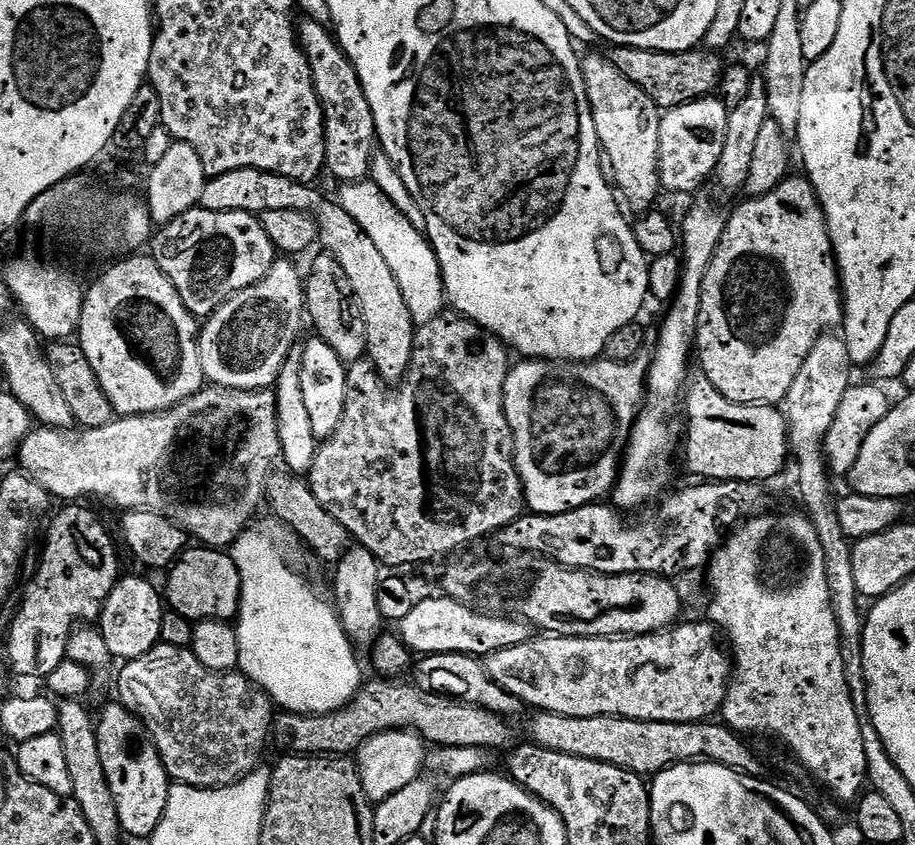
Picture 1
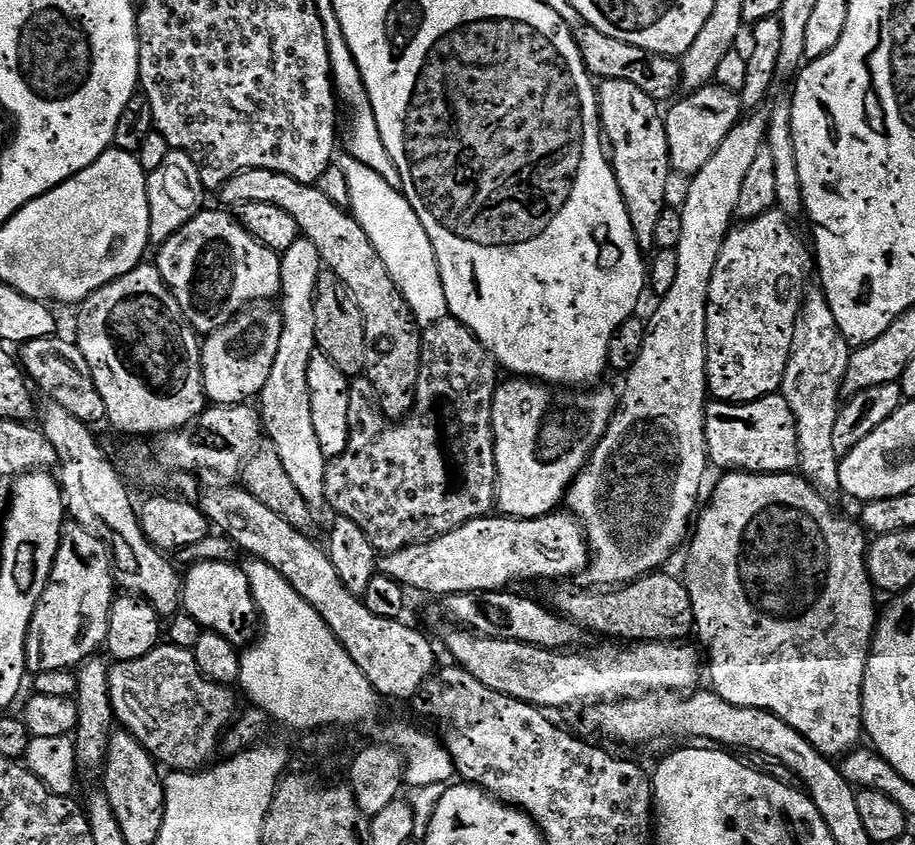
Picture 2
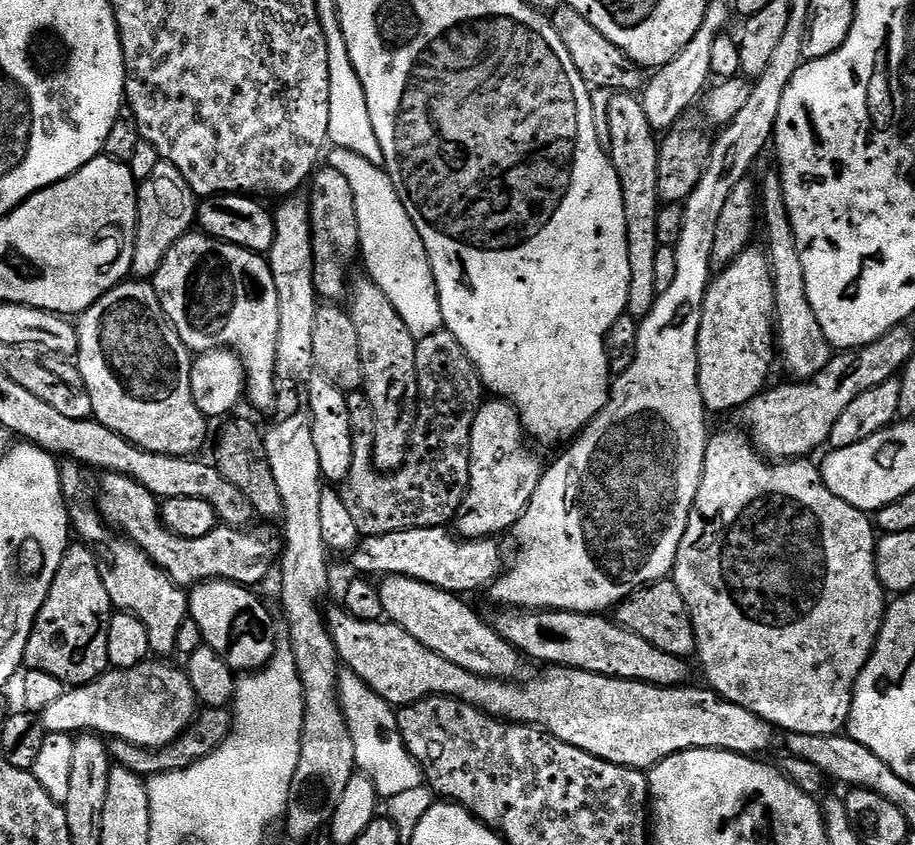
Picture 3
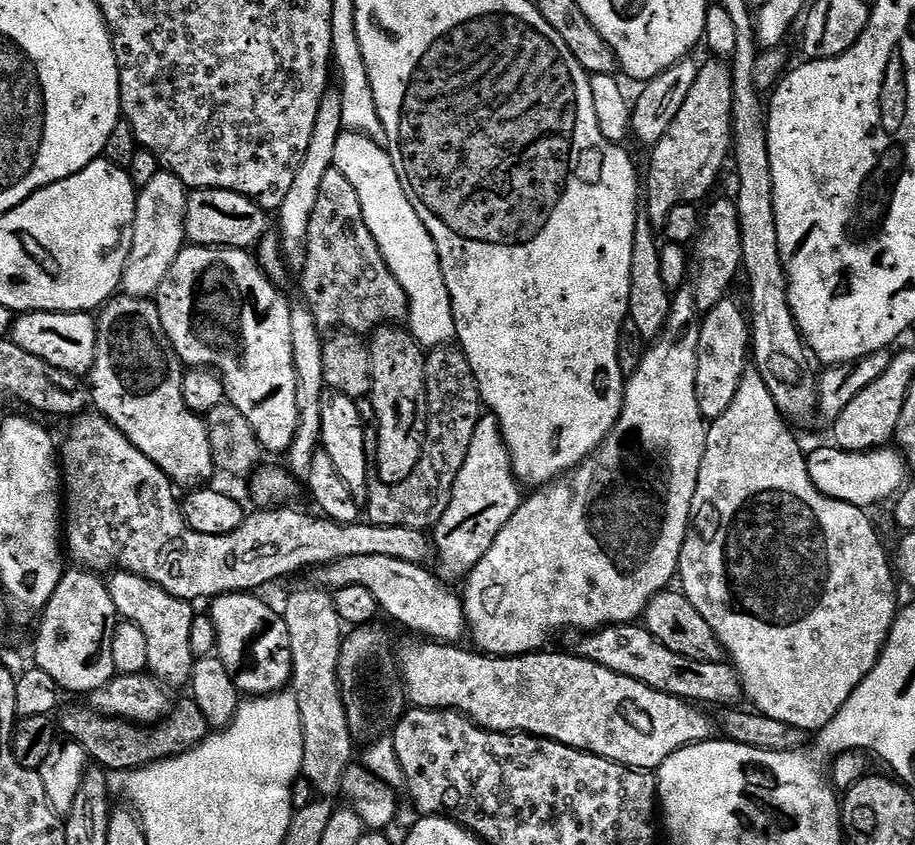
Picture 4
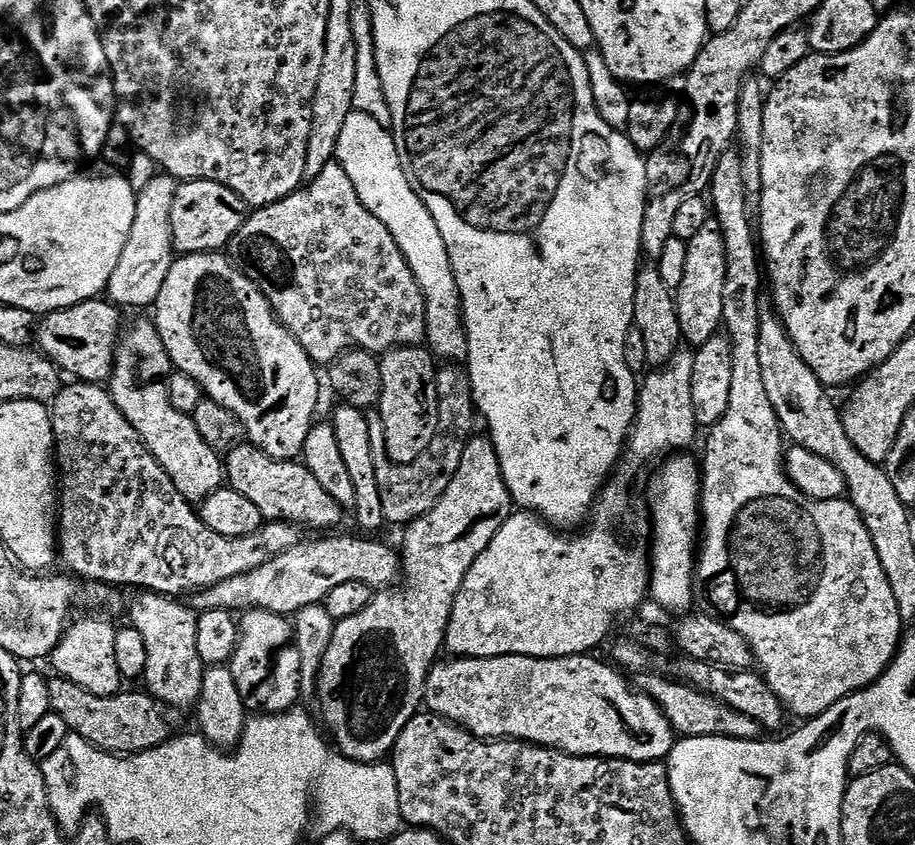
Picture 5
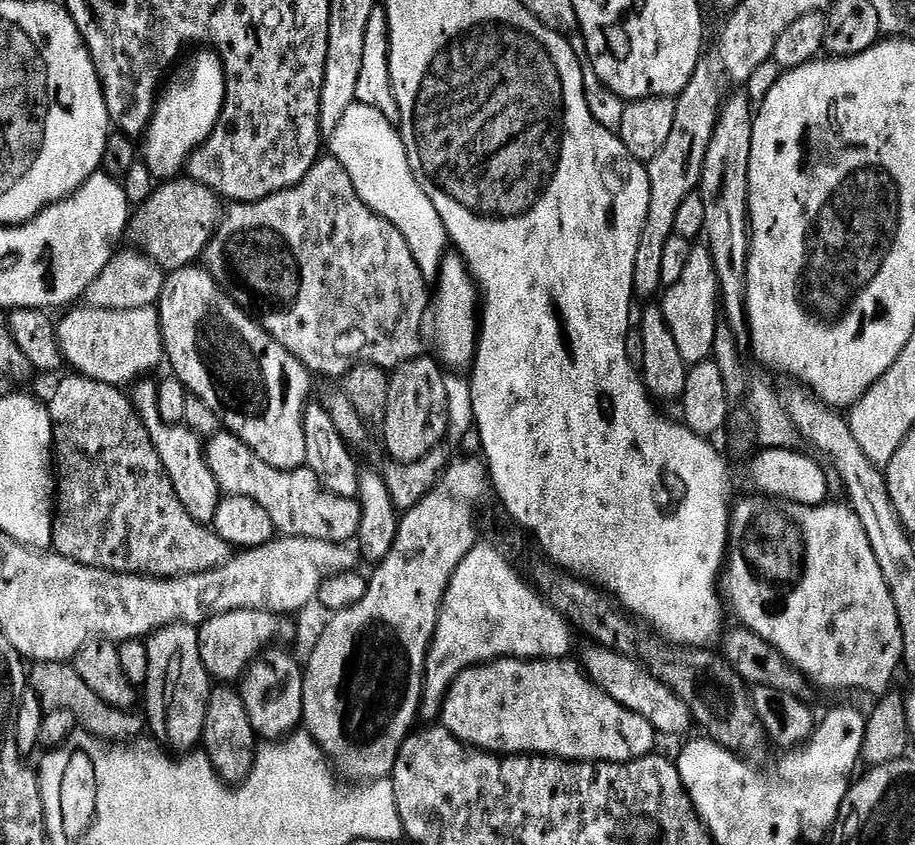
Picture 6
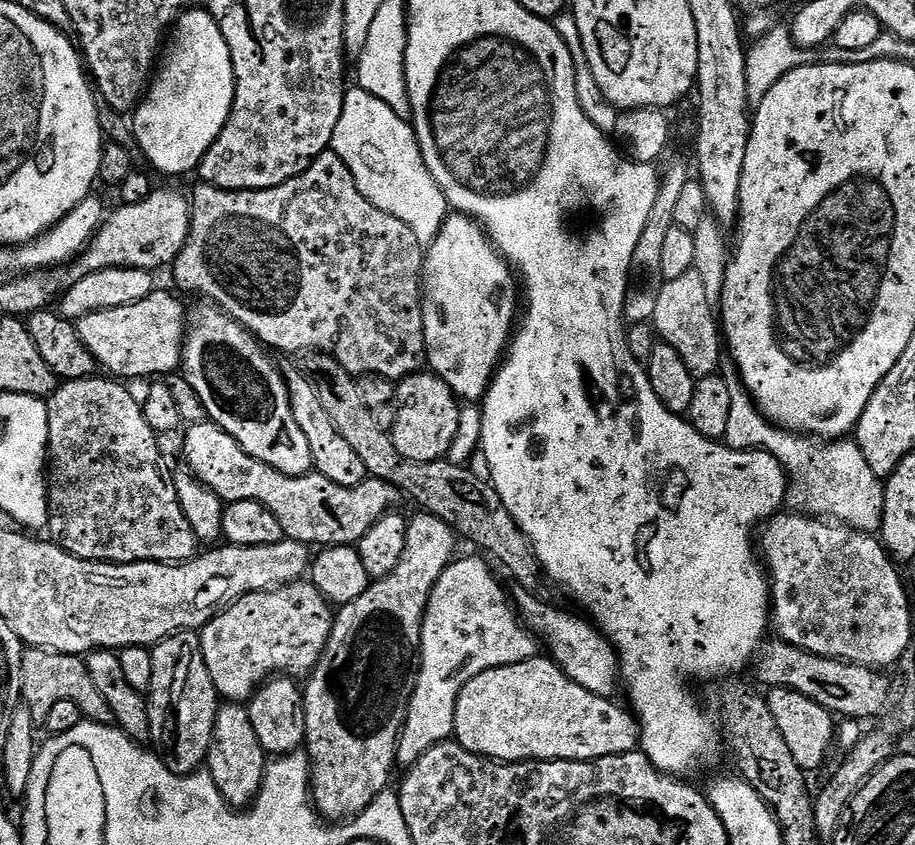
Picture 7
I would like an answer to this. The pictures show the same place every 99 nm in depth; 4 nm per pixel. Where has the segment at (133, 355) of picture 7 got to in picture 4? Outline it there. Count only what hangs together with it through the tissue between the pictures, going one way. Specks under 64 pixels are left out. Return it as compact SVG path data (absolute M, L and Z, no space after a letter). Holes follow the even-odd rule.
M26 312L15 317L10 339L22 346L22 350L41 356L50 366L84 378L96 361L97 327L97 317L87 312Z

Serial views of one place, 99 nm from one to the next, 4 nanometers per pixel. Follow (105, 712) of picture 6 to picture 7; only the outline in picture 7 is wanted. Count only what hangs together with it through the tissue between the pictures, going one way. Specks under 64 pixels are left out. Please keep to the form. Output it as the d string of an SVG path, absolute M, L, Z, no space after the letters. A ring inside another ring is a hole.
M28 648L22 658L21 697L26 701L32 718L43 722L54 702L74 702L80 708L81 717L94 724L112 724L112 711L106 698L98 694L94 681L90 679L88 665L79 656L67 656L61 652L47 652L44 648Z

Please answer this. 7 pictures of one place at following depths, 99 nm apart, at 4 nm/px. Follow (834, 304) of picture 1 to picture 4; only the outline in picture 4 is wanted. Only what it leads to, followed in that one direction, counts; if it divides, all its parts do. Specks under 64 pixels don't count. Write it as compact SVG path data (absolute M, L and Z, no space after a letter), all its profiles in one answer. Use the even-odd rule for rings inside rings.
M725 298L718 302L703 317L700 324L700 341L698 342L698 378L696 393L698 404L705 421L717 420L734 402L734 394L738 394L738 386L745 372L750 368L750 345L753 343L750 316L732 301Z

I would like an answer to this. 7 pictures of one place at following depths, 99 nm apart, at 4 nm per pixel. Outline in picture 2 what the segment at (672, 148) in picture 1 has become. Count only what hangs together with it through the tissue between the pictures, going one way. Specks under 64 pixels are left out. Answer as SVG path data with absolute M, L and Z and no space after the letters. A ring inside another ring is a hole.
M719 86L695 89L685 100L679 100L671 105L673 108L669 112L667 109L664 122L668 157L673 173L681 172L685 178L691 178L698 170L702 170L702 166L706 166L706 162L710 162L710 158L714 158L714 150L722 146L722 138L726 138L734 125L740 123L742 105L737 93Z

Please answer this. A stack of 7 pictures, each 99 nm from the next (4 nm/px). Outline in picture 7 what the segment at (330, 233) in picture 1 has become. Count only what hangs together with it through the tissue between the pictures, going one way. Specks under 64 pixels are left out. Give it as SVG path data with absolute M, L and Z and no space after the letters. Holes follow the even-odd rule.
M425 370L415 372L413 376L407 376L396 384L396 417L390 433L398 454L402 454L404 460L410 462L434 462L445 459L450 450L450 442L454 442L454 434L458 434L458 418L460 417L461 405L458 398L442 382L442 378Z

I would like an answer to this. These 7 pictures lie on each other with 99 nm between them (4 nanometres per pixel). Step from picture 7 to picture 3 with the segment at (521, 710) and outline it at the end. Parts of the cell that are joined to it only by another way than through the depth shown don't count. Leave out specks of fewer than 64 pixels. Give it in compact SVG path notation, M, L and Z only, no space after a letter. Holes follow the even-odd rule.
M340 606L327 609L326 620L336 643L341 665L350 670L351 675L365 680L383 700L393 706L407 706L424 700L427 696L454 696L483 708L491 716L545 729L562 742L578 746L606 762L625 764L628 768L641 770L651 770L666 758L691 748L717 748L723 752L737 752L743 756L755 757L757 754L764 754L760 752L766 751L772 744L773 725L768 724L758 714L722 698L708 686L660 688L657 684L644 684L640 680L623 680L583 672L577 668L555 666L549 667L541 676L536 676L525 684L516 684L520 682L512 678L489 678L468 671L426 647L401 624L384 624L383 619L359 620Z

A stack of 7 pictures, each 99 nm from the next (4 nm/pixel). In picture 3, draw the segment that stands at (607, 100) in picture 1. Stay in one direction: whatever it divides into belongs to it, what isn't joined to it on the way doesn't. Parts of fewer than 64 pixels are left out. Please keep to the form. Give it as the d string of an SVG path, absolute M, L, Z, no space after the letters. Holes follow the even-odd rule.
M616 94L608 108L608 128L612 134L612 144L610 140L610 155L613 164L616 165L619 174L620 181L624 186L624 205L626 206L626 212L628 214L628 249L630 250L630 258L632 259L632 282L630 284L630 298L628 299L628 312L637 318L643 318L648 315L649 310L656 304L656 297L658 295L656 291L656 254L658 251L658 233L656 230L656 224L660 221L660 210L662 207L662 197L660 194L660 145L661 141L658 139L657 129L652 127L650 118L646 116L646 110L642 103L641 97L636 94Z

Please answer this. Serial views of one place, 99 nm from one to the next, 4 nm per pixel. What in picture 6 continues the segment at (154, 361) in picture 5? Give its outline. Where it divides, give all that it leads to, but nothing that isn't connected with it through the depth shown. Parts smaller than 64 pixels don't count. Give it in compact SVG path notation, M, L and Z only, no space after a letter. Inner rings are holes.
M144 378L131 389L130 399L140 421L146 426L150 438L154 442L154 450L158 450L160 465L168 471L170 482L174 486L174 494L178 494L178 502L186 509L186 514L194 518L194 522L211 525L214 514L218 514L218 506L222 499L222 493L218 486L218 478L208 465L206 444L195 432L184 427L183 424L167 424L162 422L158 414L158 390L157 381L152 378Z

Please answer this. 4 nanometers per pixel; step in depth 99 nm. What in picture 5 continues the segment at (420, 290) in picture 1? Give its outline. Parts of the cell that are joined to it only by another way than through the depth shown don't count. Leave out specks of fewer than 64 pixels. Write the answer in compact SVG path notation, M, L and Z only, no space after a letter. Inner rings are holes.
M354 110L348 115L342 126L342 135L339 136L336 147L336 160L344 167L346 174L350 174L350 182L354 182L354 190L358 190L358 198L362 198L366 210L370 210L370 214L374 214L374 218L382 221L386 230L390 230L390 234L394 234L394 242L398 242L398 250L402 250L414 278L418 278L418 286L424 291L428 351L440 362L467 361L468 336L464 333L464 314L460 306L460 291L450 266L448 247L446 242L442 242L442 234L438 234L438 226L435 224L434 218L430 218L430 210L426 210L422 198L418 198L418 194L414 194L410 182L406 182L406 174L402 170L402 162L398 158L398 150L391 131L378 126L378 122L374 122L374 118Z

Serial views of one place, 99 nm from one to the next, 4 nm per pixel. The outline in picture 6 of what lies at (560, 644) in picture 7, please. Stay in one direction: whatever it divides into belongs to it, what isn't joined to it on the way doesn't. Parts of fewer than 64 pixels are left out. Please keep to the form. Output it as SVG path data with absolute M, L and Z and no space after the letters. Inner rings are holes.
M595 642L587 646L589 648L585 650L584 660L582 659L583 672L602 691L610 694L610 698L614 698L618 706L626 706L626 710L634 710L634 714L642 714L642 718L646 718L646 722L650 722L650 726L655 728L661 737L689 735L687 732L694 728L694 721L686 702L682 702L682 698L678 698L674 690L662 686L662 682L658 682L658 678L648 673L647 668L639 660L626 658Z

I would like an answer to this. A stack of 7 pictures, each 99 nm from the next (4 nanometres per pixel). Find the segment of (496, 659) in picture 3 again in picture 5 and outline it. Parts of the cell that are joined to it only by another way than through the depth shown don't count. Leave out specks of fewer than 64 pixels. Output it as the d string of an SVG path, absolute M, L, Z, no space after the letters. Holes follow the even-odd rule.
M336 534L327 535L330 537L326 540L312 540L309 544L308 541L301 542L286 550L286 554L270 558L270 562L258 566L258 570L238 574L236 578L226 578L226 582L218 582L203 591L197 591L191 597L191 607L197 613L261 608L279 616L291 617L306 606L323 604L330 590L346 582L366 582L366 586L374 590L384 590L401 579L402 561L395 547L392 549L390 545L383 544L380 538L363 538L358 534L332 535Z

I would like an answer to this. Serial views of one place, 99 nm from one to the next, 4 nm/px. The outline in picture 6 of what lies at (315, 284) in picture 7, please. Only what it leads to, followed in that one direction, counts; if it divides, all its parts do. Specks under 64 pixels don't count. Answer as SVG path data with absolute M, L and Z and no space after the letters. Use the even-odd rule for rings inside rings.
M328 154L316 161L316 165L292 188L287 188L281 192L270 194L261 200L255 200L253 204L233 203L232 208L223 213L220 217L220 225L216 228L216 233L212 235L212 241L206 246L202 257L203 267L208 269L208 273L215 278L218 286L226 295L231 296L241 308L251 310L260 325L272 335L278 343L298 362L302 362L309 370L309 373L320 376L343 377L354 366L359 364L373 364L385 370L395 370L401 368L406 362L416 360L425 355L424 348L424 328L426 332L426 317L430 312L430 284L425 280L422 270L418 270L418 262L414 262L414 254L410 254L410 245L406 238L392 225L386 218L382 218L354 190L354 182L350 182L350 174L338 162L335 156Z

